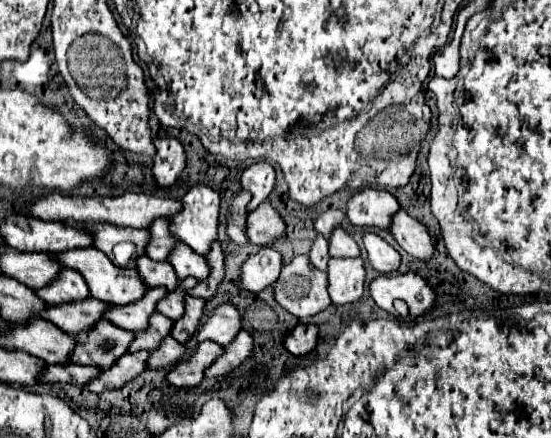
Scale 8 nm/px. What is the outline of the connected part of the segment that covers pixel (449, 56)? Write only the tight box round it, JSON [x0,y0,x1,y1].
[433,21,463,79]

